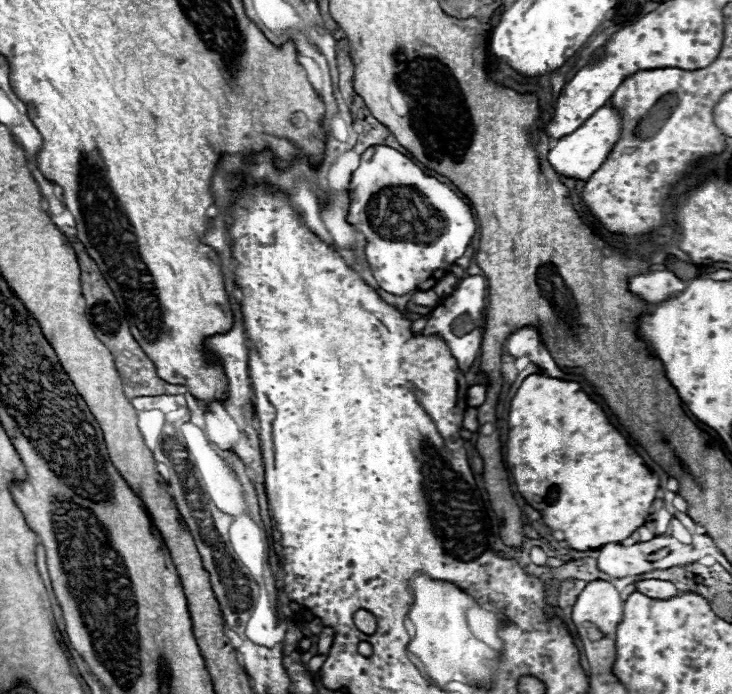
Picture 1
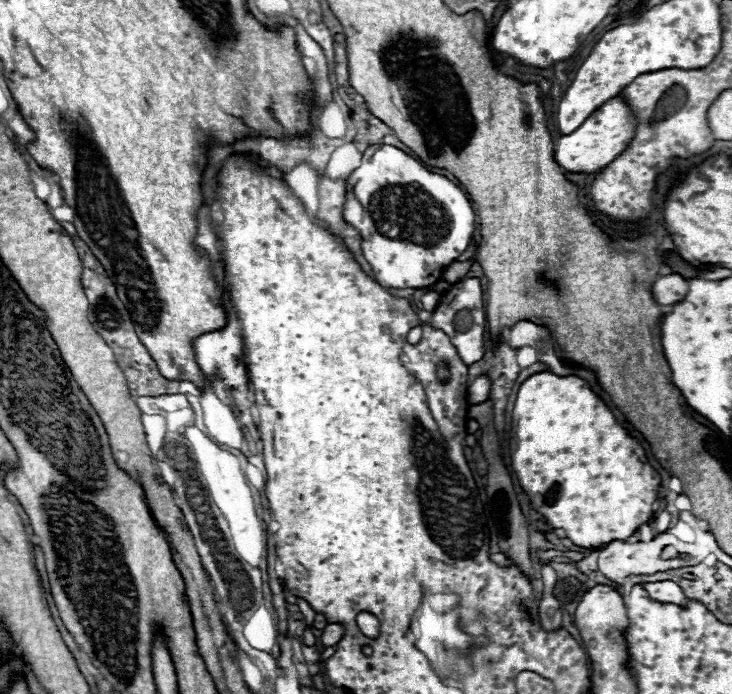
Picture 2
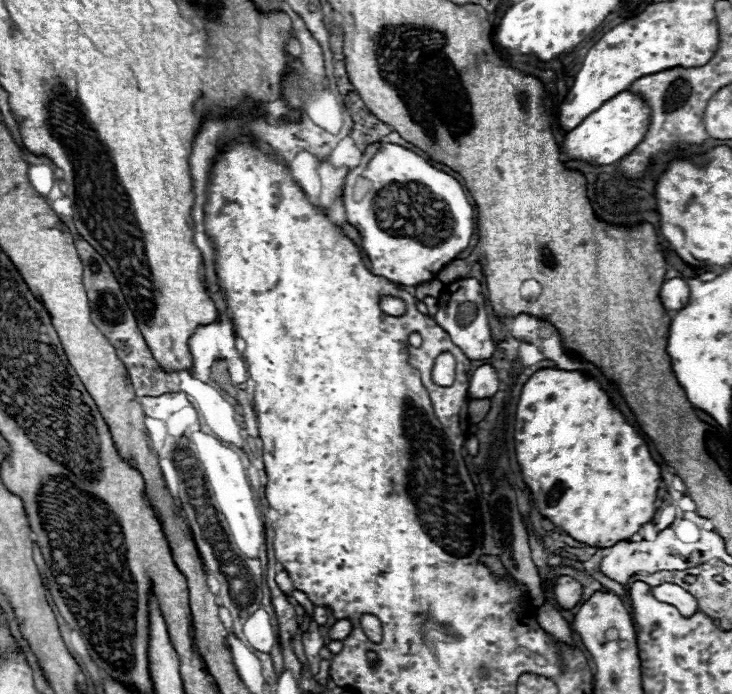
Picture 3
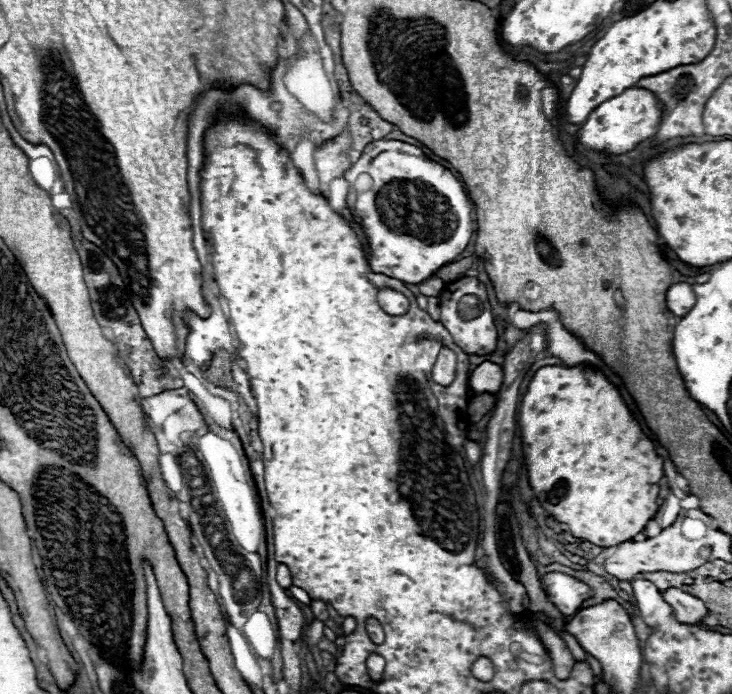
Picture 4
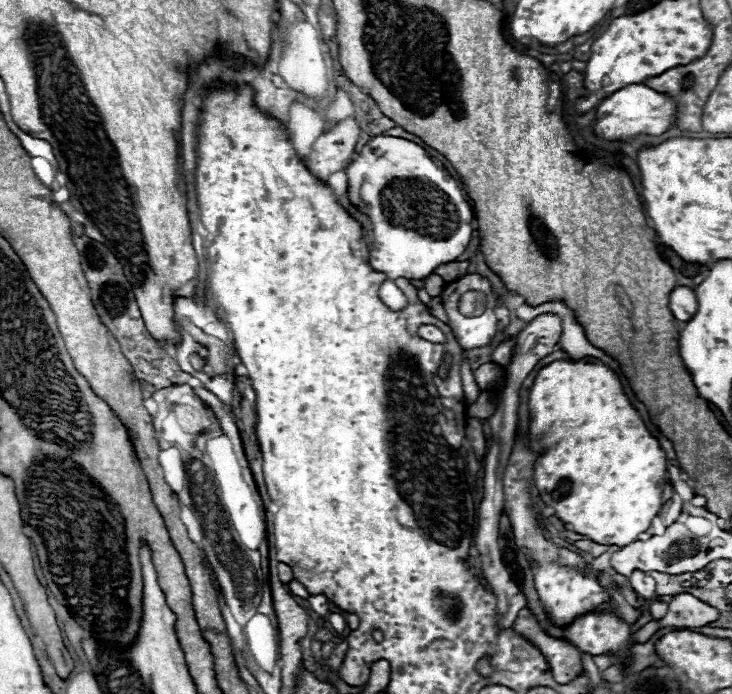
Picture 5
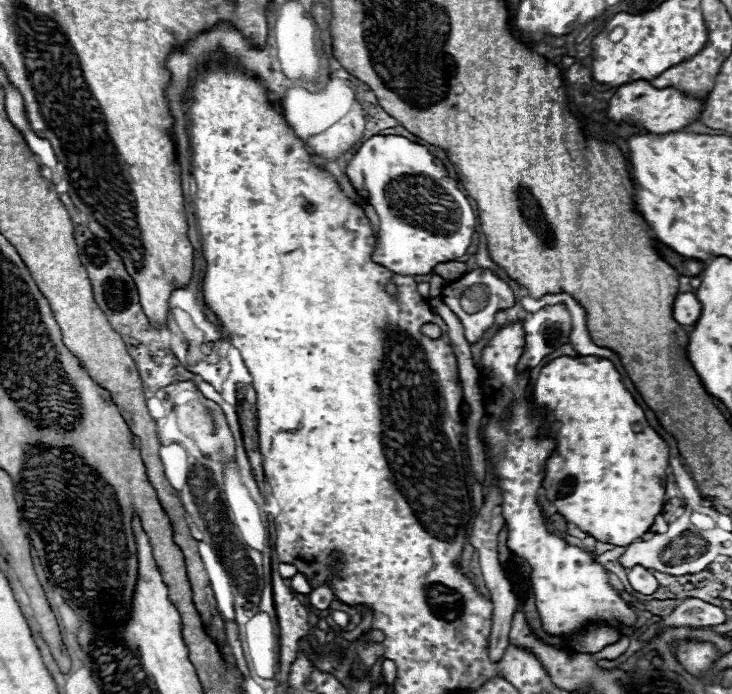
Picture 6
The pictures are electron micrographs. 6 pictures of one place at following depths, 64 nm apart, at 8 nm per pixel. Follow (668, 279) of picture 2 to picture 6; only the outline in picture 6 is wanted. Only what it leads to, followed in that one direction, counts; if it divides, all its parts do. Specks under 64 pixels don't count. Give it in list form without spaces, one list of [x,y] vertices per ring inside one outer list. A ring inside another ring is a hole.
[[[678,292],[672,310],[674,310],[674,318],[678,324],[692,326],[692,324],[696,324],[702,306],[694,292]]]

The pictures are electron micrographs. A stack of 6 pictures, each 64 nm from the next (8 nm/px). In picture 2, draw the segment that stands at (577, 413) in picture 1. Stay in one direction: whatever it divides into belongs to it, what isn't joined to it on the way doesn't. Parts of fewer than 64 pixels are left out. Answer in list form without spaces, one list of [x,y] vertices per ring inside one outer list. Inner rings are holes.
[[[538,372],[538,374],[532,374],[530,378],[526,378],[522,382],[522,386],[520,386],[518,394],[516,394],[514,410],[512,410],[510,456],[512,456],[512,470],[516,472],[520,486],[528,494],[530,504],[546,518],[546,522],[552,528],[562,528],[566,532],[566,538],[572,540],[572,544],[576,544],[580,548],[600,548],[600,546],[610,544],[612,540],[626,540],[626,538],[630,538],[638,530],[638,526],[642,526],[644,522],[648,522],[650,516],[652,516],[652,504],[656,500],[658,486],[660,486],[658,472],[648,464],[646,454],[644,454],[644,448],[634,438],[628,436],[628,432],[612,416],[612,412],[608,410],[608,406],[578,376],[556,376],[552,372]]]

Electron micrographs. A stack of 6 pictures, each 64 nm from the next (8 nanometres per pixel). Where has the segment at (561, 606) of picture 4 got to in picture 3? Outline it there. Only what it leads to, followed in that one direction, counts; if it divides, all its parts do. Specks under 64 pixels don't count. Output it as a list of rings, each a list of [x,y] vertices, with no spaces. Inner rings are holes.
[[[558,576],[556,584],[554,584],[554,600],[558,602],[560,608],[574,608],[576,602],[580,600],[582,594],[582,586],[570,578],[570,576]]]

